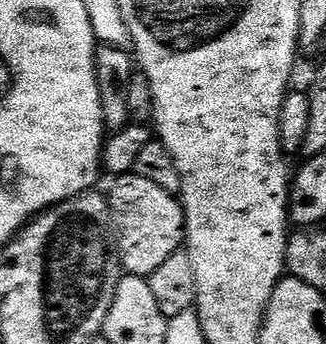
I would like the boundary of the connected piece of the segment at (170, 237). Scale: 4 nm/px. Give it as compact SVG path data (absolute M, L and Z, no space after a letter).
M127 174L117 177L113 183L114 189L108 192L108 199L118 238L118 259L129 275L149 278L164 261L172 258L172 254L176 254L183 247L186 238L186 213L175 193L160 190L160 186L147 182L145 178Z

